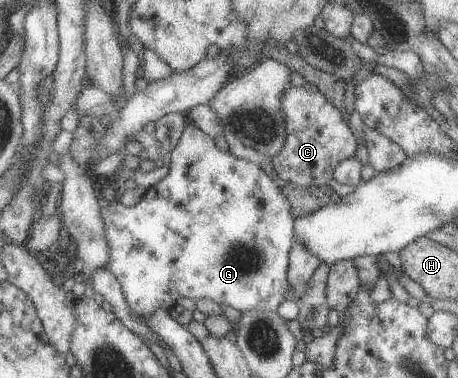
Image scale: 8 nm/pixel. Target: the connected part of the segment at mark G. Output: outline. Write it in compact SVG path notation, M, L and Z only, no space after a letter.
M192 121L188 123L184 136L172 156L171 167L172 172L168 174L168 178L147 191L143 200L137 205L125 206L116 199L104 203L103 207L104 220L106 220L106 226L108 226L108 240L110 240L110 246L112 246L112 260L110 260L110 266L107 267L120 278L126 298L130 302L130 308L134 310L134 316L149 324L150 318L156 314L156 310L164 308L164 310L170 311L176 306L176 302L184 296L193 298L195 301L209 298L215 300L218 304L228 304L238 312L250 312L250 310L258 310L258 308L277 312L278 306L286 299L286 292L290 289L287 277L289 252L295 241L295 218L292 218L291 204L284 196L284 192L272 182L272 178L259 165L246 162L246 160L230 154L230 151L222 152L218 148L216 139Z

